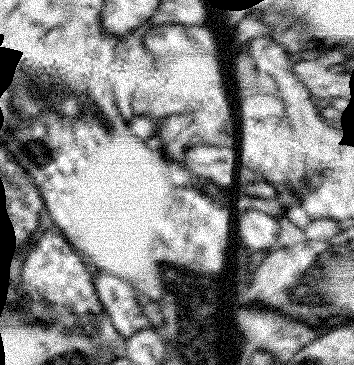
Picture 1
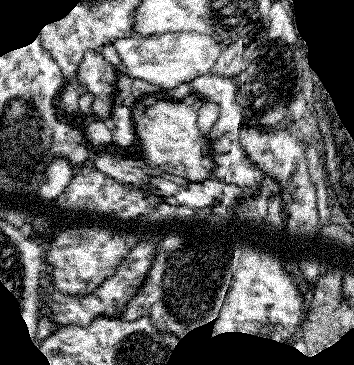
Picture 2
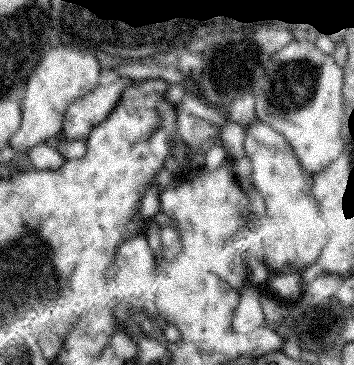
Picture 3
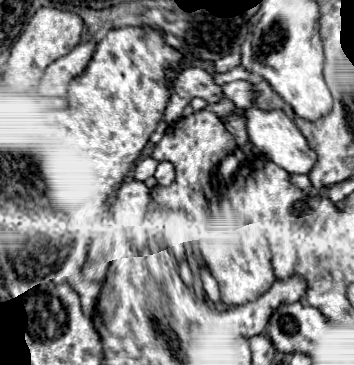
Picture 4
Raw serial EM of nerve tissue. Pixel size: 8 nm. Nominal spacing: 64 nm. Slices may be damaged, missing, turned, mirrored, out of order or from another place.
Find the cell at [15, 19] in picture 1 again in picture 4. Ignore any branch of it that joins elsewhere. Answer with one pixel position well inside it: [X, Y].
[282, 42]

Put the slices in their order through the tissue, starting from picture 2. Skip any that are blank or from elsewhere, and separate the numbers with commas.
2, 3, 4, 1

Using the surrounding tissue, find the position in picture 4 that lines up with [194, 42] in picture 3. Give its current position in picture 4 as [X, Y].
[168, 3]

